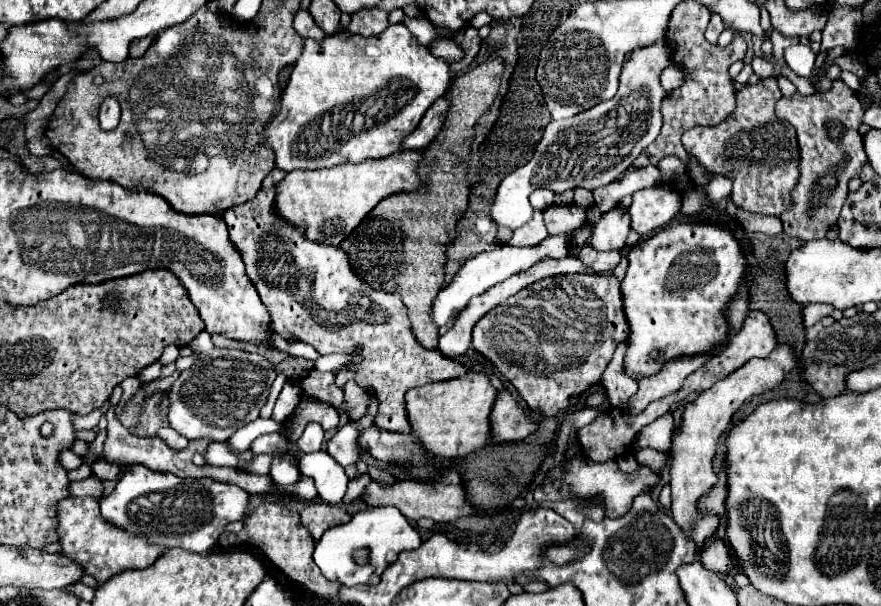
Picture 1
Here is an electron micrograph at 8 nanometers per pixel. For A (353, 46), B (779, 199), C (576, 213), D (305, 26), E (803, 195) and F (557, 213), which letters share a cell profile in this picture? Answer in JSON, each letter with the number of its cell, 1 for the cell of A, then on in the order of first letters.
{"A":1,"B":2,"C":3,"D":4,"E":5,"F":3}

